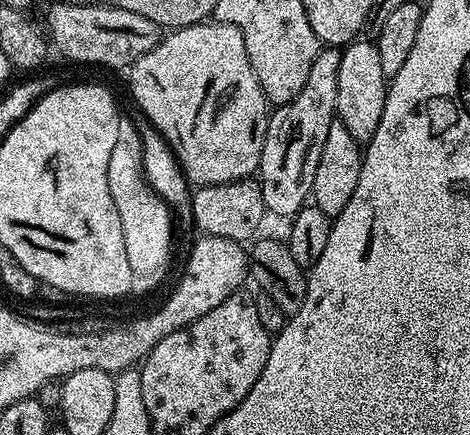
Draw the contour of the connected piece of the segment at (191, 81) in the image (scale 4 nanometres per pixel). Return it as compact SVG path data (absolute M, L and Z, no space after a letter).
M205 22L169 31L160 43L154 46L154 50L142 54L130 65L126 75L128 75L128 88L132 91L131 103L144 112L148 122L161 133L165 142L172 148L172 152L180 164L180 169L184 172L184 176L190 185L203 186L246 180L259 169L260 159L262 158L262 142L266 138L266 130L268 129L270 105L264 96L262 86L258 86L258 78L254 78L254 70L250 66L250 58L246 54L246 42L242 39L242 30L238 30L238 26L230 26L219 22Z

